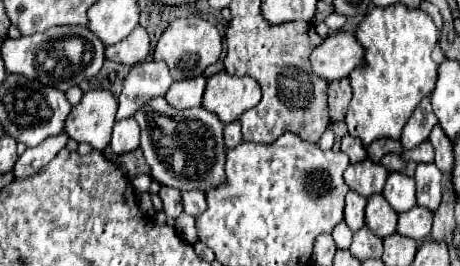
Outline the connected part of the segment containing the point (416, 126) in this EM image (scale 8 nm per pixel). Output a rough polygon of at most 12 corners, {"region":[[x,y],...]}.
{"region":[[431,98],[419,102],[401,134],[403,148],[427,140],[437,118]]}

